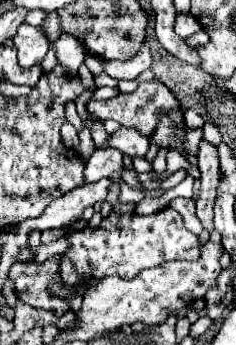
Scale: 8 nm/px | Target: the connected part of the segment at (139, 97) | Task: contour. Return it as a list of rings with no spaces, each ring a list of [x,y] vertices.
[[[157,80],[143,82],[143,84],[137,86],[135,92],[131,92],[131,94],[117,94],[111,100],[89,100],[85,108],[87,108],[89,114],[93,114],[95,118],[99,118],[101,122],[113,118],[113,120],[117,120],[123,126],[137,128],[145,136],[151,136],[153,134],[153,130],[157,126],[157,120],[159,120],[159,114],[161,112],[167,112],[167,110],[175,110],[175,120],[183,124],[181,110],[179,110],[179,100],[171,94],[171,90],[163,82],[157,82]]]

